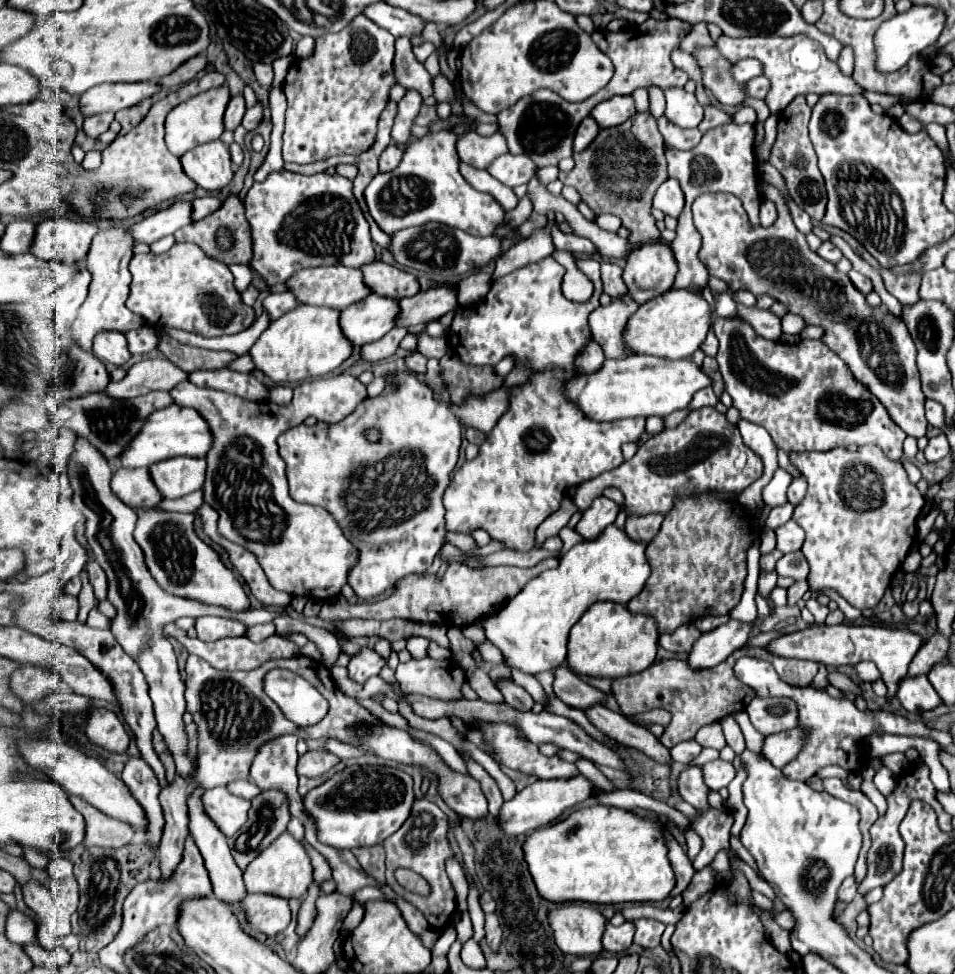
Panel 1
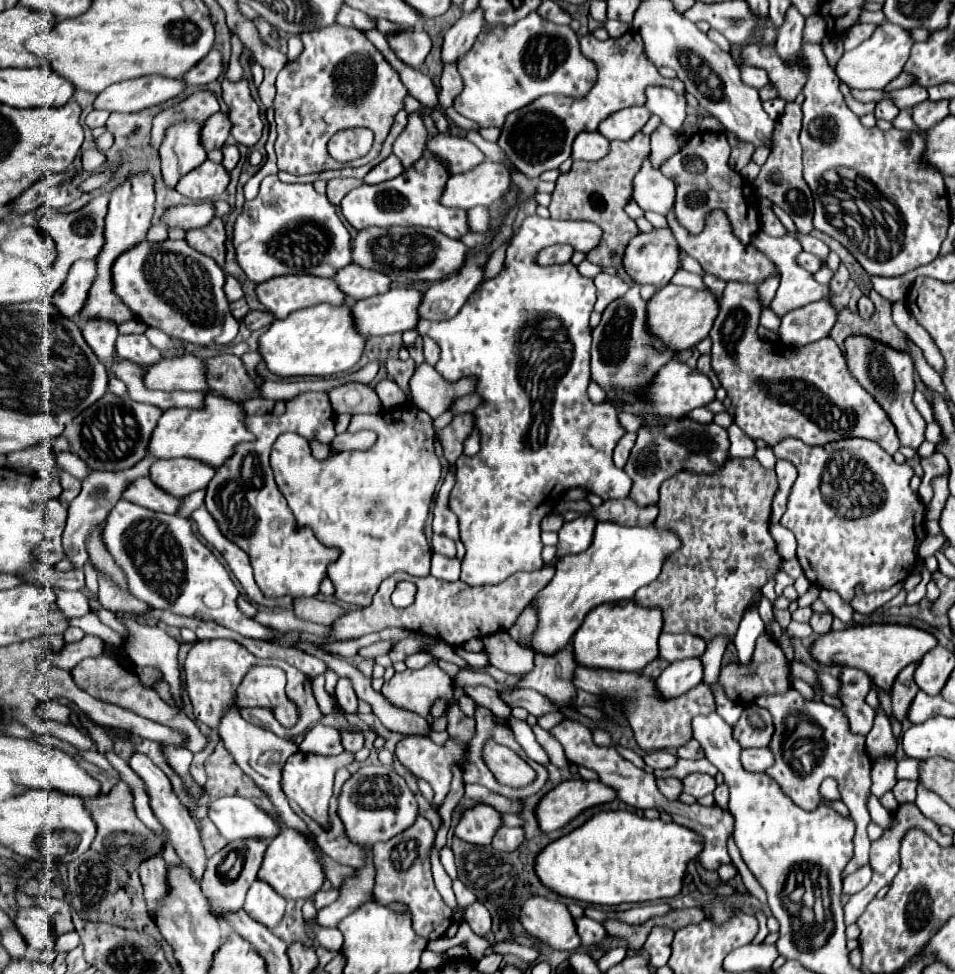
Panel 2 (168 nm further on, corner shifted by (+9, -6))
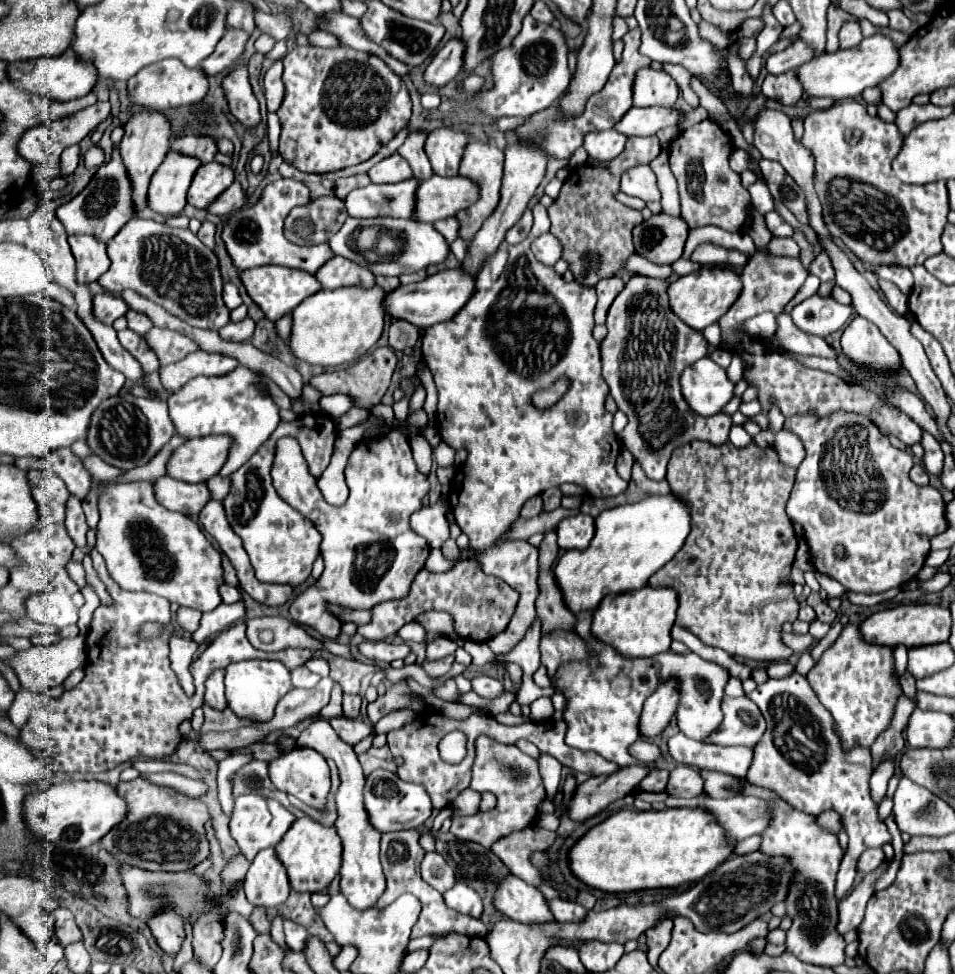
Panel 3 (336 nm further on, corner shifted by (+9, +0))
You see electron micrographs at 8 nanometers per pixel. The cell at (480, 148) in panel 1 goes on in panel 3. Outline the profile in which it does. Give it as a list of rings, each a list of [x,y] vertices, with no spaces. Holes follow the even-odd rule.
[[[455,128],[431,130],[427,134],[425,152],[429,156],[433,172],[439,176],[457,176],[467,144],[469,144],[469,138],[461,130],[455,130]]]

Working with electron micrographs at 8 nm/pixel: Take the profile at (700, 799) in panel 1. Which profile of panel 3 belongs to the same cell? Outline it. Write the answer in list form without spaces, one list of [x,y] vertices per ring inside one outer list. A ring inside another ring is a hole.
[[[655,768],[641,780],[639,788],[645,792],[663,792],[667,788],[667,782],[669,782],[669,772]]]

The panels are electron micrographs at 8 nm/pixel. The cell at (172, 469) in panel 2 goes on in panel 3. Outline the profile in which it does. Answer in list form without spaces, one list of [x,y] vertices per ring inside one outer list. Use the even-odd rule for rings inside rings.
[[[229,436],[187,440],[167,460],[167,476],[193,484],[207,482],[223,468],[229,444]]]

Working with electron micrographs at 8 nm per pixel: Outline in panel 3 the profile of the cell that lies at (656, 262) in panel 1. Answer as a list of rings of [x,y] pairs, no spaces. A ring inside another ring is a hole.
[[[667,214],[651,216],[633,230],[635,254],[661,266],[673,264],[683,254],[687,234],[689,226],[683,218],[673,218]]]

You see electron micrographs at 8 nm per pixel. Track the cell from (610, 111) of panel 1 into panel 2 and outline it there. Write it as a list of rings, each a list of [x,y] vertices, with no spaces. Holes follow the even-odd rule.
[[[645,106],[625,108],[609,116],[609,120],[603,120],[599,126],[599,132],[607,140],[629,140],[643,130],[649,118],[651,118],[651,112]]]

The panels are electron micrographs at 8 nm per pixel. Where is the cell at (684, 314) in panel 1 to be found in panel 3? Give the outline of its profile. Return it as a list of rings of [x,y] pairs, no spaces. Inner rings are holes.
[[[701,268],[699,272],[687,274],[677,278],[669,288],[669,308],[693,330],[703,330],[711,324],[715,324],[725,310],[737,300],[737,294],[741,292],[741,280],[737,278],[737,272],[731,268]]]

